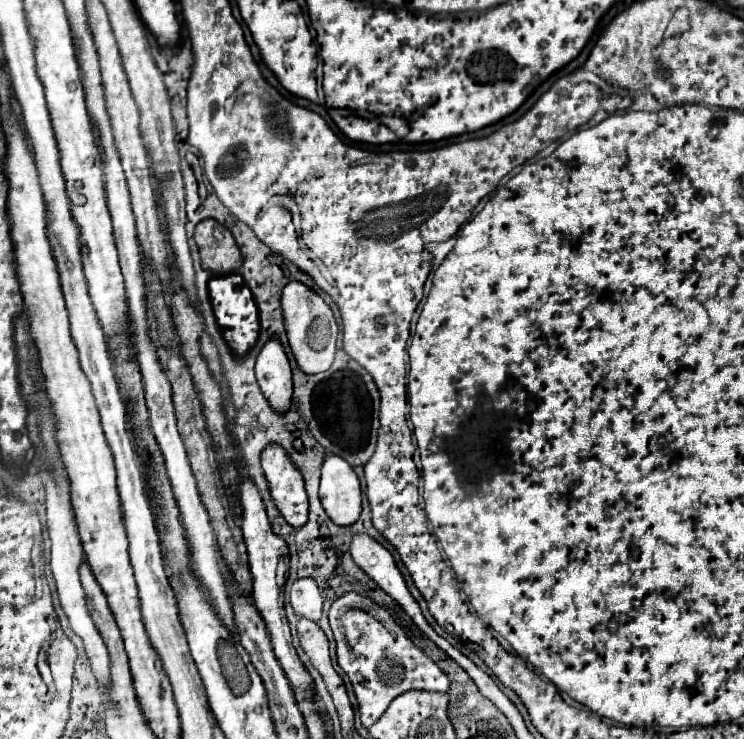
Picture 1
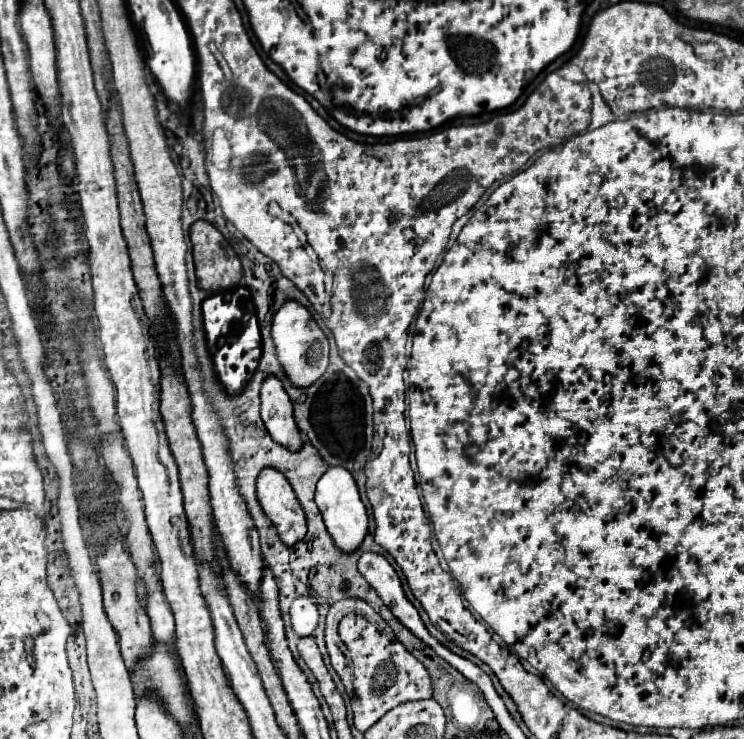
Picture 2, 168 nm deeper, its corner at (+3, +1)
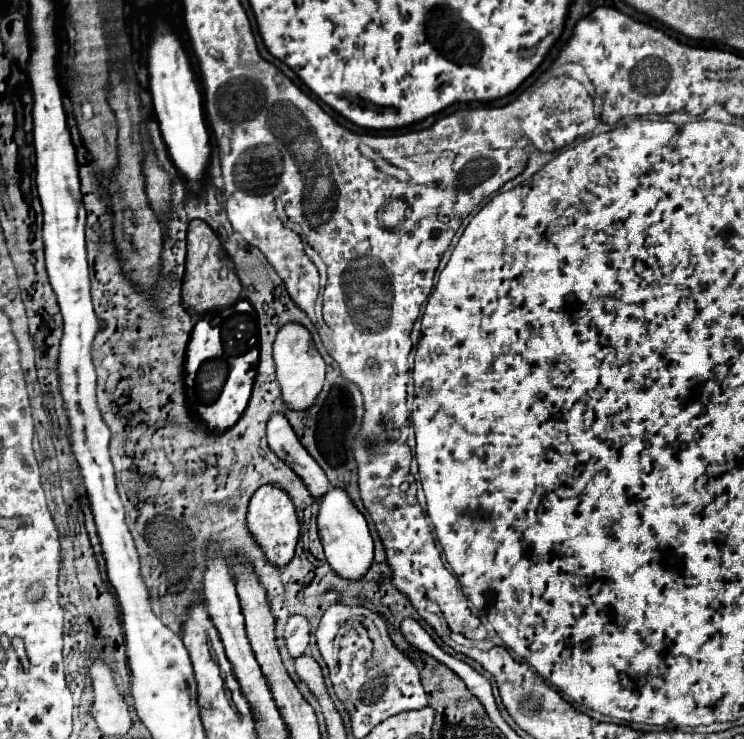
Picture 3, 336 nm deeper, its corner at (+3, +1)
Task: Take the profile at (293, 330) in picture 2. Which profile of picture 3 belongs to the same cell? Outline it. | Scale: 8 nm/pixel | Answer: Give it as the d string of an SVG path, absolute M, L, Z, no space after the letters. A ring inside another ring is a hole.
M287 323L285 327L281 327L275 339L273 359L275 359L277 381L281 387L281 397L285 399L287 407L293 411L309 409L315 403L317 395L321 393L323 381L325 381L325 361L315 349L309 331L299 323Z

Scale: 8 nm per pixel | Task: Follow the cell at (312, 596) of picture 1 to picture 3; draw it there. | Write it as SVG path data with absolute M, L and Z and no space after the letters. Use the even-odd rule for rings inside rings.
M293 615L289 617L287 625L285 625L285 647L289 651L289 657L291 659L297 659L301 657L303 653L307 653L307 647L309 647L309 621L301 615Z

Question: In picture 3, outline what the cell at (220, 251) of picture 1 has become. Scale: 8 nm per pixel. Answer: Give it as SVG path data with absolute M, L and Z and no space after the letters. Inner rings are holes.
M191 221L187 233L187 263L185 263L183 295L181 295L181 303L189 313L201 317L225 307L233 307L233 303L239 301L239 293L241 293L239 277L235 275L233 269L229 269L229 275L221 279L219 277L221 265L229 265L229 259L219 243L219 237L205 221Z

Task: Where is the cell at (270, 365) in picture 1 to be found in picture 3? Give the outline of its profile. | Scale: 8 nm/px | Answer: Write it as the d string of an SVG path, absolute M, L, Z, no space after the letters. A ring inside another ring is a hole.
M275 413L267 423L267 441L269 447L275 451L279 459L283 459L305 483L309 493L315 495L315 499L321 499L325 491L329 491L329 481L323 473L323 469L315 463L315 459L305 451L305 447L299 443L295 431L291 429L285 415Z

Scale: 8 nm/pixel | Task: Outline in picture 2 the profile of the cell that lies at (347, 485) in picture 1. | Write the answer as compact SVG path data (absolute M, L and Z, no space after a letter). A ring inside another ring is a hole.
M329 467L317 483L315 503L323 515L325 527L331 533L335 545L341 551L357 549L361 545L363 537L367 535L367 511L365 511L365 505L359 497L357 483L355 483L353 475L345 467Z

